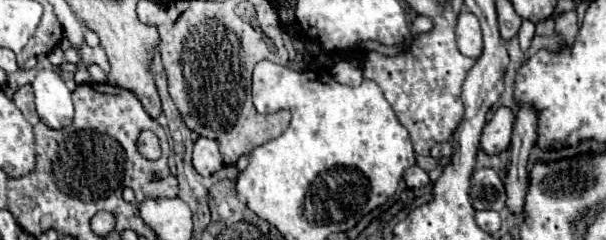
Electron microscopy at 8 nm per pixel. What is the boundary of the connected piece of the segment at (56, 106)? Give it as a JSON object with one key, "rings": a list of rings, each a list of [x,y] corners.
{"rings":[[[39,70],[37,78],[33,82],[35,90],[35,104],[37,114],[49,128],[63,128],[71,124],[73,118],[73,102],[71,92],[61,80],[61,74],[57,70]]]}

